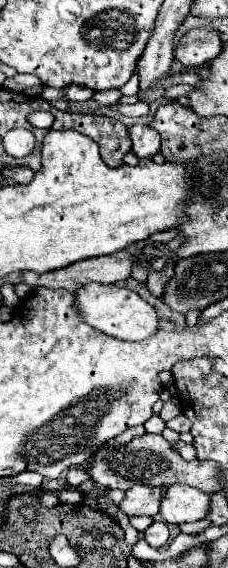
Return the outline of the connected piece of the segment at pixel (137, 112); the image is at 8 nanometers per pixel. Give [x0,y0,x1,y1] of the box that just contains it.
[114,101,148,117]

